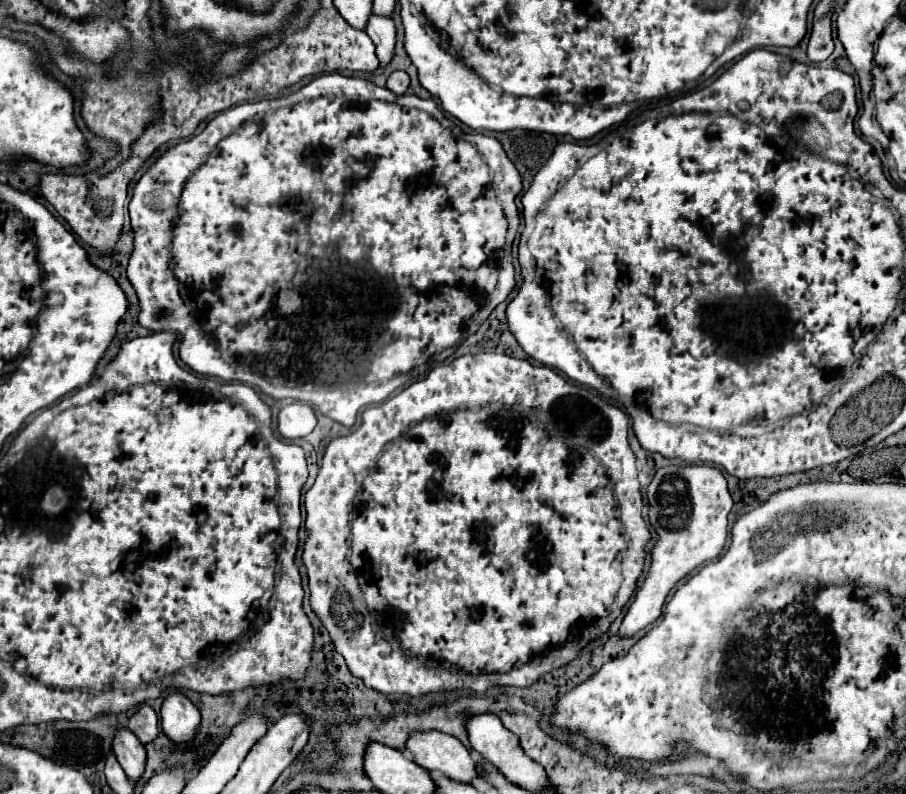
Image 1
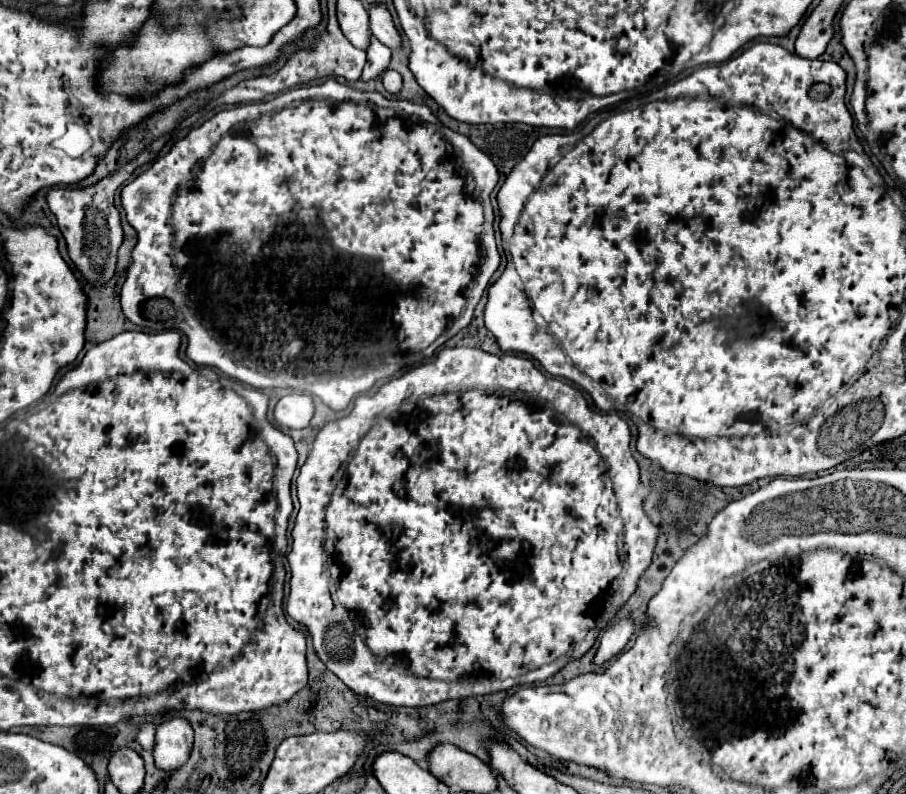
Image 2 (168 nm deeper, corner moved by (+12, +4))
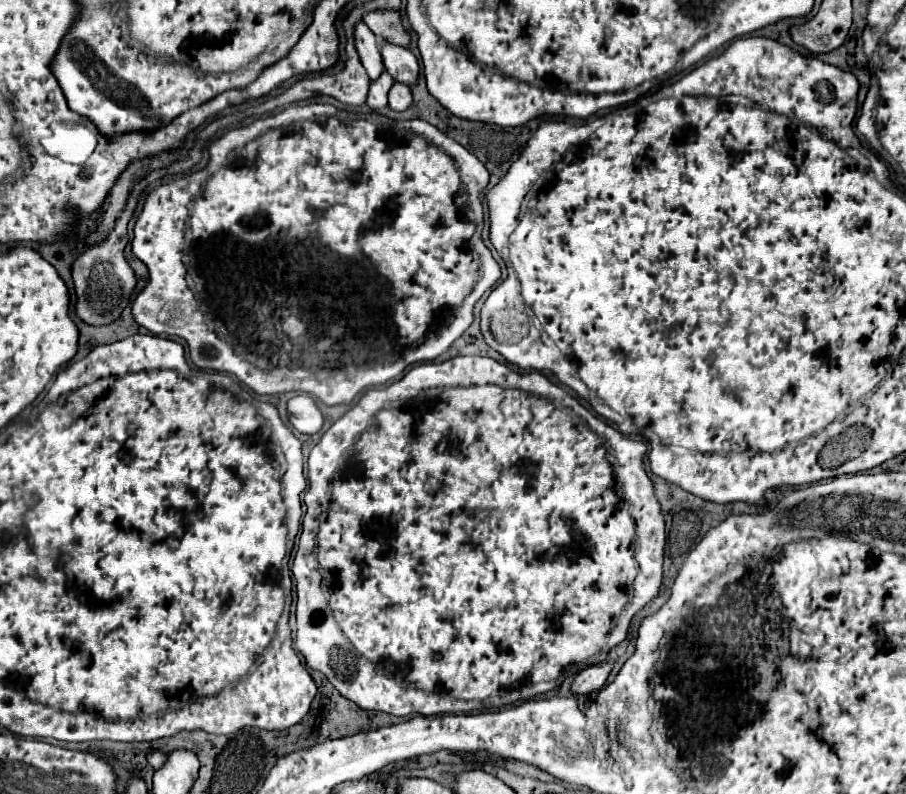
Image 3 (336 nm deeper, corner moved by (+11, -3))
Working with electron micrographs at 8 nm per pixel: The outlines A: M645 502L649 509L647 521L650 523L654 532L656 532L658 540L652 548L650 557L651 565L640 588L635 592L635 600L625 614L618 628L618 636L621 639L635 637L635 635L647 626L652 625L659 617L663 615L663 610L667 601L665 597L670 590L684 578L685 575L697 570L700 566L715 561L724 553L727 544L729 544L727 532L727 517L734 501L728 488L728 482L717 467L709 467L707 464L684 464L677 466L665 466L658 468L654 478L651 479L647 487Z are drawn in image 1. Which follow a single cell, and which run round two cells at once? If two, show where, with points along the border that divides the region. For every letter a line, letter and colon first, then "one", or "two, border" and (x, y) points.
A: one

